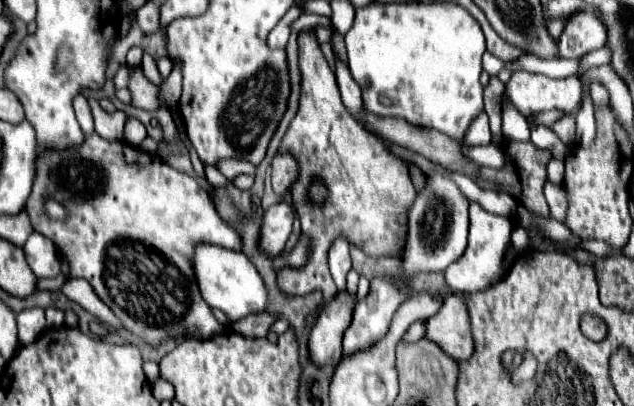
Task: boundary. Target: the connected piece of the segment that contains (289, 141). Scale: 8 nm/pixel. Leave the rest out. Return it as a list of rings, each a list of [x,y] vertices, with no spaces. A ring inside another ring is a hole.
[[[301,32],[299,36],[299,66],[303,74],[301,104],[279,152],[291,152],[301,166],[291,198],[301,220],[301,232],[313,242],[313,252],[305,268],[281,270],[277,274],[277,288],[289,296],[305,296],[319,290],[325,304],[337,294],[328,266],[331,242],[343,236],[355,242],[367,256],[399,256],[403,210],[407,210],[411,198],[415,198],[415,188],[409,178],[409,166],[393,156],[375,134],[367,132],[353,114],[345,110],[339,100],[335,74],[311,32]],[[311,180],[321,180],[327,188],[327,198],[319,204],[309,200]]]

